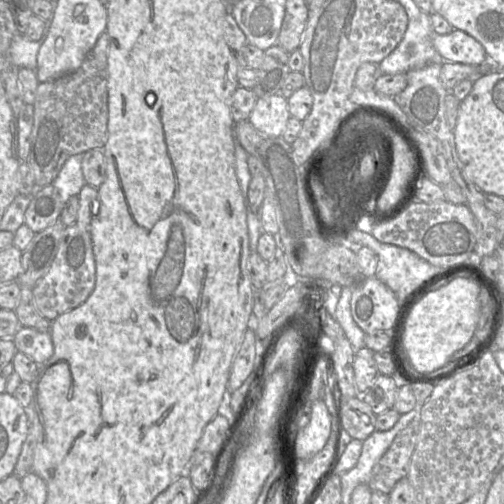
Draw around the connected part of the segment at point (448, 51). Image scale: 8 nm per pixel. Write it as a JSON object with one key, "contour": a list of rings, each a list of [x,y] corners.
{"contour":[[[458,29],[446,35],[434,33],[432,44],[441,57],[448,62],[479,66],[489,61],[483,45]]]}

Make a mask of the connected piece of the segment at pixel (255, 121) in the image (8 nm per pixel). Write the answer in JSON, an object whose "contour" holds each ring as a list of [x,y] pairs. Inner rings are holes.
{"contour":[[[277,93],[258,98],[248,121],[267,136],[282,137],[290,117],[288,99]]]}

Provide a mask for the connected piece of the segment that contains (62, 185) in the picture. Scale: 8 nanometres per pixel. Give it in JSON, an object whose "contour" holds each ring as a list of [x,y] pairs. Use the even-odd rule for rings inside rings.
{"contour":[[[83,154],[69,157],[51,182],[59,193],[62,208],[70,197],[79,195],[82,187],[86,184],[82,173],[82,159]]]}

